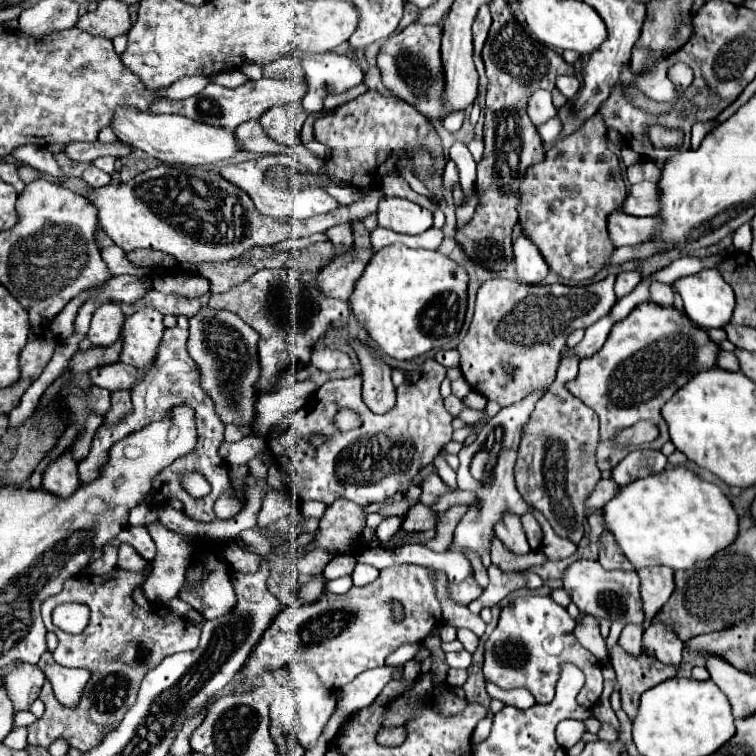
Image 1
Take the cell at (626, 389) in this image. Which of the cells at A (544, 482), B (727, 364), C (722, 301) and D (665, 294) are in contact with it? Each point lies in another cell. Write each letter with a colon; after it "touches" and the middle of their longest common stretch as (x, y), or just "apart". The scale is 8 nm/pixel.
A: touches (589, 408)
B: touches (717, 357)
C: touches (693, 321)
D: touches (660, 304)

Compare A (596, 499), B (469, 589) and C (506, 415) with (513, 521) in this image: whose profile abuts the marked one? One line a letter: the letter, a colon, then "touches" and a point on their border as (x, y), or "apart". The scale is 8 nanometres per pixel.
A: apart
B: apart
C: touches (502, 516)

